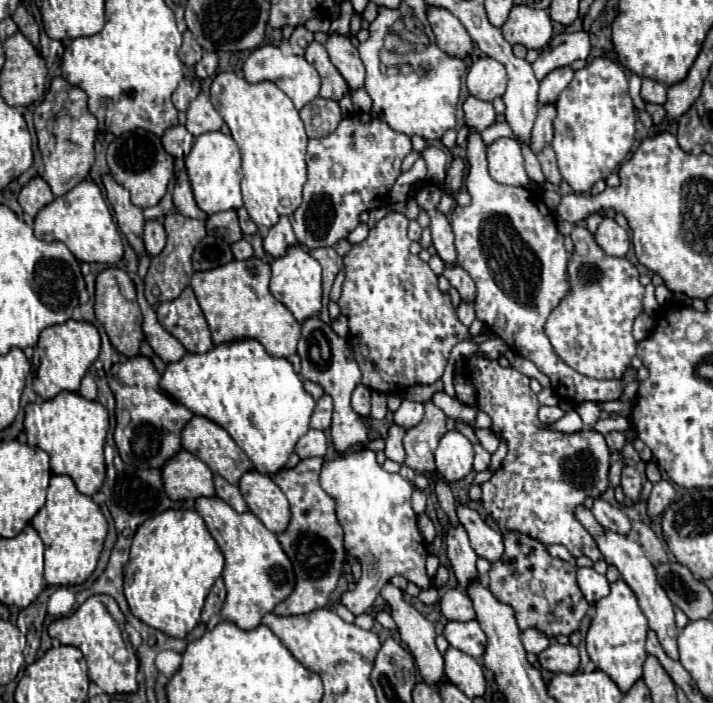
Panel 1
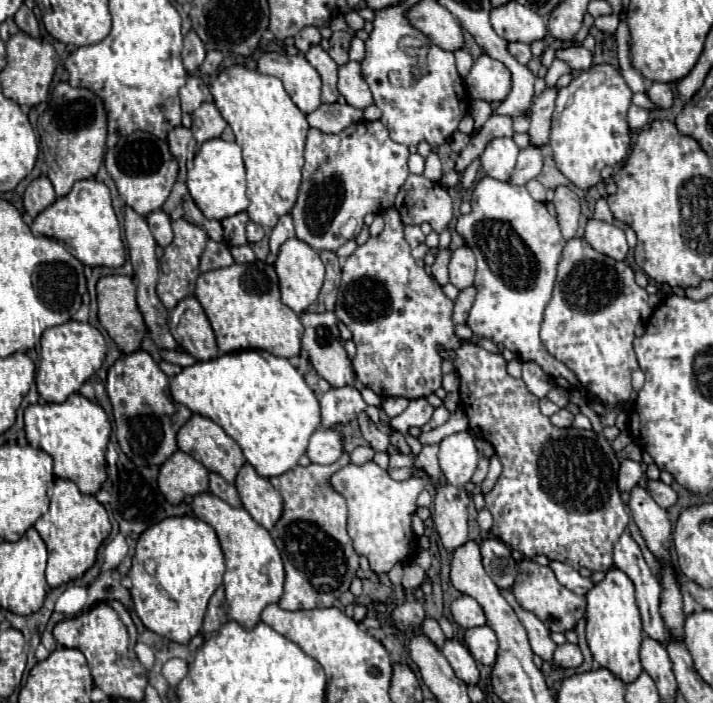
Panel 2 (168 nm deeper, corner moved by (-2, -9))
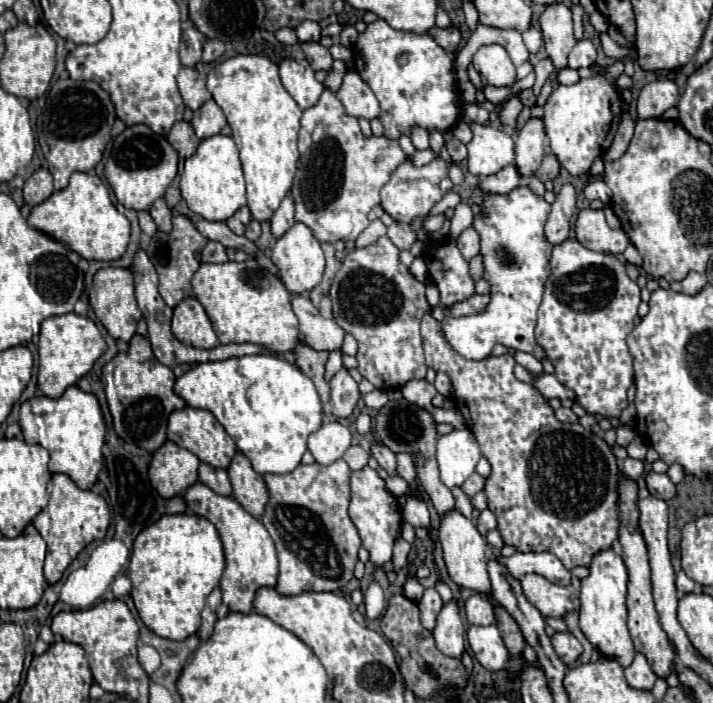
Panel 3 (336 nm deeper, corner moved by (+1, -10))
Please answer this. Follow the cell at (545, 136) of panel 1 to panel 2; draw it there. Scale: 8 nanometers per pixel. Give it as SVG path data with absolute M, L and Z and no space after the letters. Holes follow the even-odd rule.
M527 147L517 157L515 173L511 175L509 185L525 185L527 181L531 181L541 173L541 167L543 167L543 149Z

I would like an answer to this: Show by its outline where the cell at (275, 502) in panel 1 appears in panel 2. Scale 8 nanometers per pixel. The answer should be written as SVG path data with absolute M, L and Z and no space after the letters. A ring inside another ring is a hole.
M245 463L235 479L235 487L249 515L265 529L271 529L283 513L283 499L269 479L257 475L253 465Z

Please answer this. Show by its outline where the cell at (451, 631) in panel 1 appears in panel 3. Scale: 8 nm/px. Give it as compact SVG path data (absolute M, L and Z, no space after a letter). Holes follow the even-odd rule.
M494 624L492 626L470 626L468 644L472 648L474 658L486 670L504 670L506 668L508 650Z

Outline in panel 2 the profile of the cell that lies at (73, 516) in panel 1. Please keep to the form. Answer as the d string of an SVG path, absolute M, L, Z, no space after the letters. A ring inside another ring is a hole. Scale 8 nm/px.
M55 479L51 489L51 507L43 517L39 517L35 529L39 531L49 551L45 570L46 581L49 587L61 587L67 581L81 577L95 563L99 545L111 533L111 523L105 507L93 495L79 493L73 481Z

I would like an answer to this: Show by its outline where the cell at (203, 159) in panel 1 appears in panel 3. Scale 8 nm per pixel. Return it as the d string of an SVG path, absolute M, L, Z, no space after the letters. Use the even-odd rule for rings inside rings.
M210 136L200 142L196 154L186 160L180 176L180 192L188 208L206 220L228 220L236 210L246 206L244 174L238 160L238 148L230 136Z

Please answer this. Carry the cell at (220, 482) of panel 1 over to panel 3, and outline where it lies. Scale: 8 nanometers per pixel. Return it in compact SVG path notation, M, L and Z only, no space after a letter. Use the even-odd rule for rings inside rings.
M200 464L198 476L200 476L200 482L206 484L208 488L212 488L216 494L220 494L220 496L232 496L232 484L228 480L226 470L212 468L208 464Z

